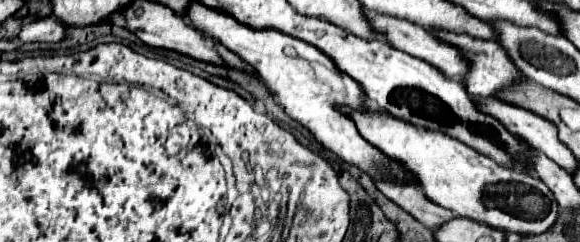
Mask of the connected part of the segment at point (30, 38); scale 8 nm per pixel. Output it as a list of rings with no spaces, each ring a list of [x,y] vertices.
[[[51,16],[27,22],[19,32],[21,42],[59,42],[63,36],[65,28]]]

